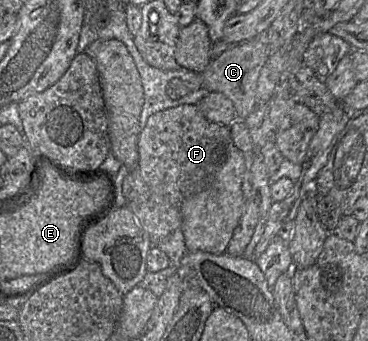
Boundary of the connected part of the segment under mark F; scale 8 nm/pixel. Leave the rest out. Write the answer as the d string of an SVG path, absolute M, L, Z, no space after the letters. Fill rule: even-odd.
M183 104L151 115L138 140L139 162L124 178L122 188L126 205L133 212L140 227L148 234L152 246L181 227L181 204L187 194L207 188L225 161L228 148L233 145L229 126L207 120L197 105Z

